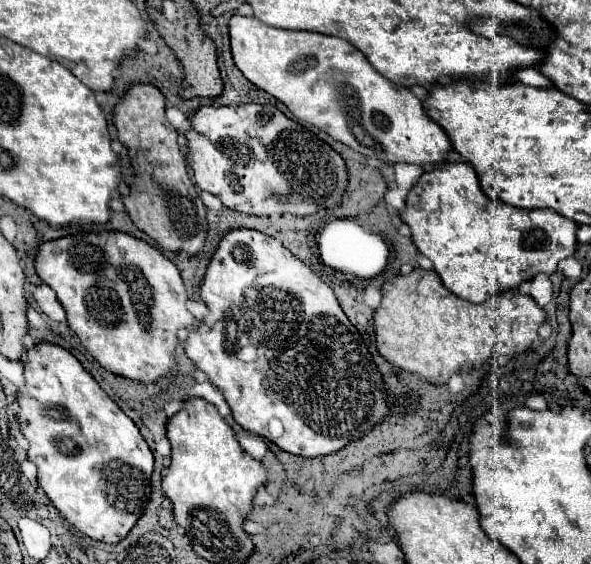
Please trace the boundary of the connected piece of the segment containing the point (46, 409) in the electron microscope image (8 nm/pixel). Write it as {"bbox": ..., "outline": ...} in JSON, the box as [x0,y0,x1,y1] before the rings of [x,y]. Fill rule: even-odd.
{"bbox":[17,343,153,543],"outline":[[[37,343],[25,351],[23,359],[25,387],[17,393],[19,425],[29,441],[29,459],[37,465],[39,485],[57,507],[57,511],[83,535],[119,543],[147,507],[151,493],[153,453],[137,425],[121,411],[121,407],[99,387],[89,371],[75,355],[53,343]]]}

